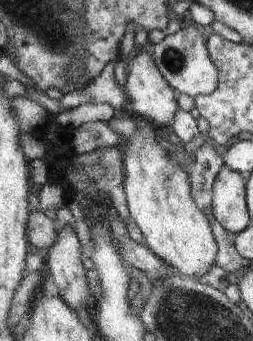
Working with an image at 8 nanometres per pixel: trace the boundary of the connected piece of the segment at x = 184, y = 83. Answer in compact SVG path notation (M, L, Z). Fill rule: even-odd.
M193 22L184 23L174 35L165 36L159 44L153 45L152 59L167 84L180 94L193 98L215 92L219 84L219 71L211 62L199 26Z

